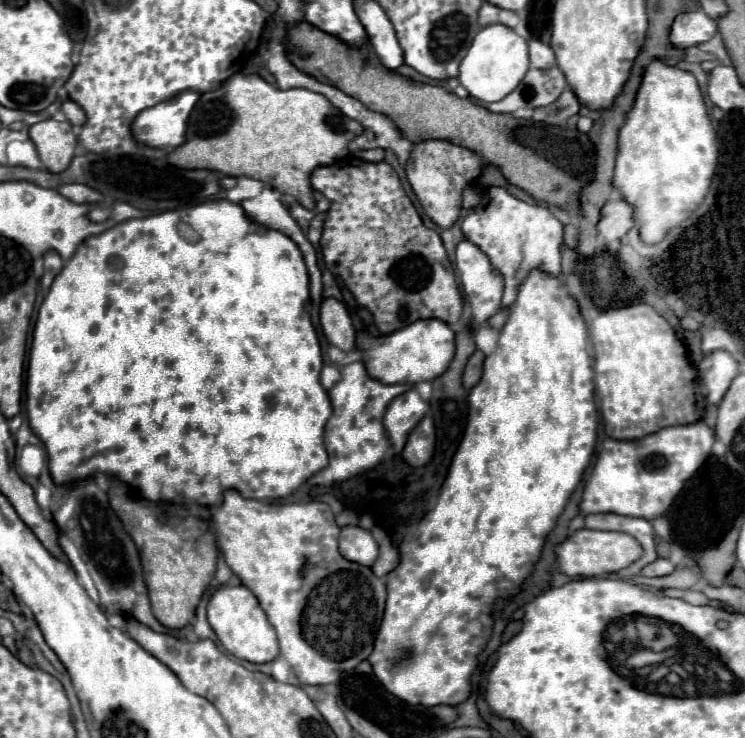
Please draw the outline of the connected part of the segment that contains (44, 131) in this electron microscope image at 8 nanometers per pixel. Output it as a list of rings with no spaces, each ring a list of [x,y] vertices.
[[[46,119],[30,127],[30,139],[34,141],[44,169],[50,173],[62,173],[76,151],[78,137],[68,121]]]

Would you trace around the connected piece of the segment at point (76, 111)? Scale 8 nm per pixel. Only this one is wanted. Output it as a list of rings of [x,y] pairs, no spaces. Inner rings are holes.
[[[64,99],[62,101],[62,113],[66,115],[66,119],[72,125],[84,125],[86,121],[86,113],[80,109],[80,105],[76,105],[72,99]]]

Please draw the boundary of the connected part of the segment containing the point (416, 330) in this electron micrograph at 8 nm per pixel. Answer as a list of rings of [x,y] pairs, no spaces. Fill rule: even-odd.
[[[420,319],[404,329],[398,329],[386,337],[370,337],[366,333],[358,333],[356,347],[364,353],[364,363],[368,373],[384,383],[420,383],[432,381],[442,375],[448,363],[454,357],[454,341],[456,333],[452,327],[440,319]]]

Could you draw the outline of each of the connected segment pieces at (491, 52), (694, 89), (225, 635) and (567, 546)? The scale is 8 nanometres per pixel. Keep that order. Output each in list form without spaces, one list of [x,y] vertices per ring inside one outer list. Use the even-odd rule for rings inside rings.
[[[488,25],[484,27],[472,41],[472,47],[468,49],[466,57],[460,63],[460,85],[478,101],[500,101],[510,91],[518,87],[522,77],[526,75],[530,67],[528,61],[528,45],[526,39],[516,35],[506,25]]]
[[[652,61],[642,77],[634,105],[620,129],[614,185],[622,191],[622,197],[634,207],[634,217],[640,225],[640,235],[646,243],[658,243],[664,239],[668,229],[680,225],[706,197],[712,175],[718,163],[718,147],[708,111],[692,73],[662,61]]]
[[[222,585],[208,601],[208,621],[226,651],[250,663],[266,663],[278,657],[278,639],[254,593],[244,585]]]
[[[580,529],[556,545],[556,567],[560,573],[570,577],[602,577],[628,567],[630,563],[640,559],[640,555],[640,543],[628,533]]]

